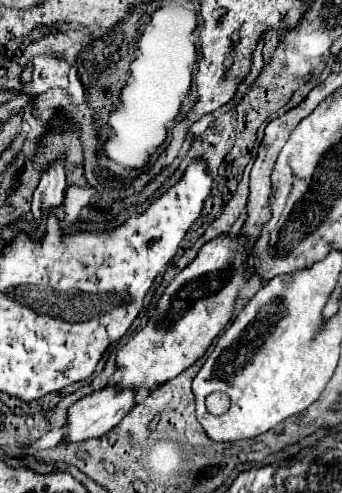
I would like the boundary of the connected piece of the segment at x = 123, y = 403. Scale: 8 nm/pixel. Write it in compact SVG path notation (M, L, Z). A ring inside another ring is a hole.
M106 386L100 388L84 398L80 398L70 410L68 410L68 436L64 438L66 442L82 442L88 438L98 438L102 434L106 434L108 430L112 430L116 424L120 424L126 414L130 414L130 410L136 406L136 390L134 388L118 388L114 386Z

